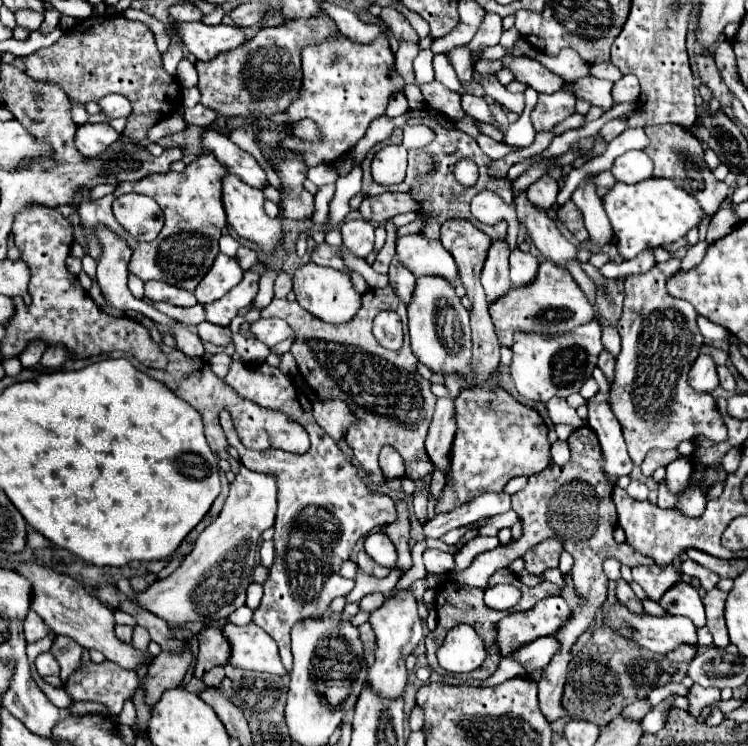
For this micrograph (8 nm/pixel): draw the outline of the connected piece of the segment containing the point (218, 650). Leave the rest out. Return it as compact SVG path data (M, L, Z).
M218 625L206 627L200 631L200 655L194 667L194 677L202 677L216 665L226 665L230 659L228 639L224 639L224 629Z

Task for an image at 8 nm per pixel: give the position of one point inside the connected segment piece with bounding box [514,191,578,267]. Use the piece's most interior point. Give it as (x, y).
(551, 243)

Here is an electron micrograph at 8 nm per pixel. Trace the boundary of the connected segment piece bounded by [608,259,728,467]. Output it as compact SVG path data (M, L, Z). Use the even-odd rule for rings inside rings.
M670 259L654 265L642 275L626 277L624 311L616 325L622 337L622 351L616 359L616 379L610 391L610 407L622 425L628 441L628 455L638 467L650 449L676 449L682 441L700 437L720 443L728 439L724 419L716 411L716 399L708 393L696 393L688 385L688 371L704 337L696 325L694 307L668 293L666 281L678 271L680 261Z

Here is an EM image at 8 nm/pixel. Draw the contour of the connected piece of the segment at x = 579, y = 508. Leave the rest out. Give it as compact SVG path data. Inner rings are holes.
M580 427L568 437L570 445L570 461L566 465L550 465L544 471L530 475L528 485L512 495L512 509L518 513L524 533L522 537L512 543L512 547L496 547L492 551L484 551L476 555L472 565L460 573L450 575L450 581L470 585L470 587L486 587L488 577L492 577L496 571L508 567L514 559L524 555L524 551L532 549L543 541L543 537L556 537L562 541L564 549L572 553L574 567L572 567L572 581L576 595L584 599L582 607L576 607L572 615L568 617L568 623L556 631L556 641L560 643L560 649L548 663L548 667L542 669L540 681L538 681L538 701L540 709L546 715L546 719L552 723L558 717L566 715L562 709L562 689L566 683L566 671L568 663L572 661L572 647L578 641L578 637L592 625L596 611L606 601L608 591L608 577L602 571L602 563L608 557L616 557L622 565L630 568L636 565L654 565L652 559L646 555L640 555L638 551L632 551L632 547L626 543L620 544L614 541L612 533L616 527L616 507L612 503L612 485L608 485L606 475L602 471L602 451L600 443L596 439L596 433L590 427Z

